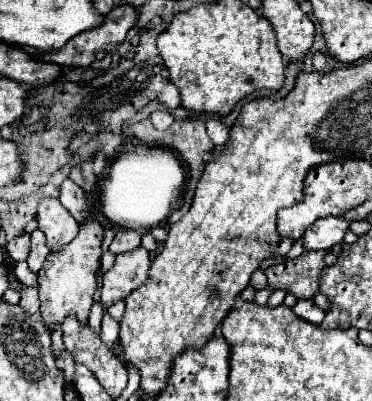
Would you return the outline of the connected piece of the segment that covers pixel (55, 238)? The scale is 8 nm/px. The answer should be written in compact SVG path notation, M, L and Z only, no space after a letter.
M43 198L37 206L35 218L39 222L39 230L47 238L47 246L51 252L61 250L61 246L67 246L77 236L79 224L57 198Z

